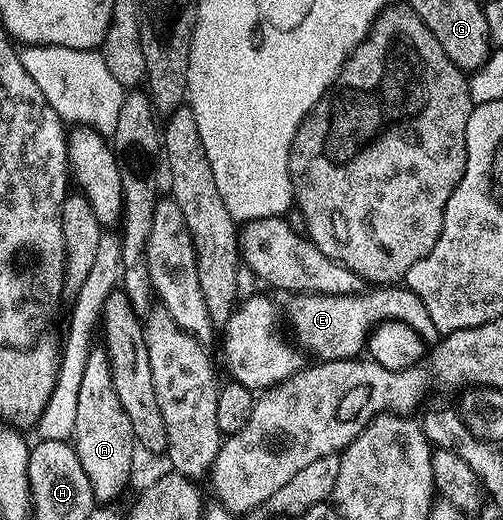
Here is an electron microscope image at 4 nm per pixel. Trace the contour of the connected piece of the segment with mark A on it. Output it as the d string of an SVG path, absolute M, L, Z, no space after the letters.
M94 348L86 359L86 368L82 368L74 445L82 472L86 472L90 480L93 499L97 503L114 501L128 486L128 477L132 474L132 453L137 453L138 447L130 420L122 410L118 392L114 390L110 360L103 348Z

